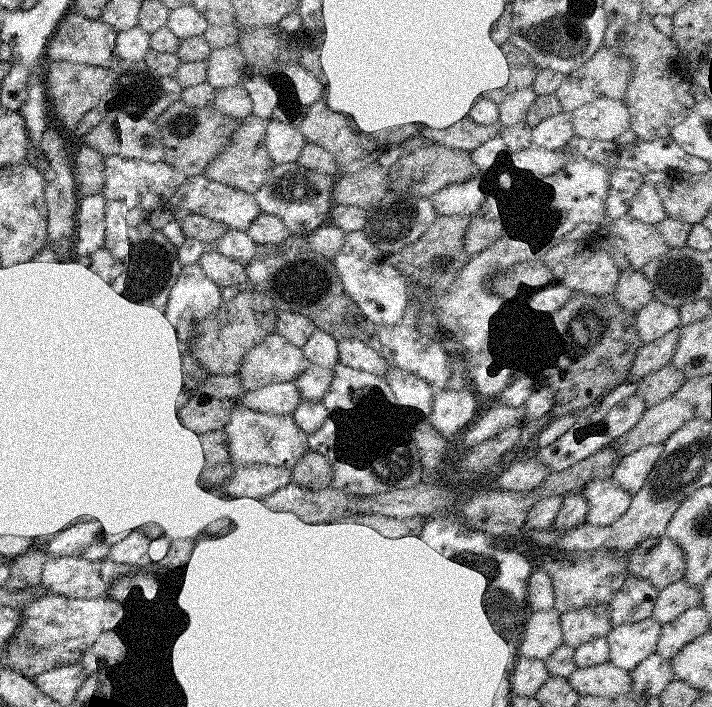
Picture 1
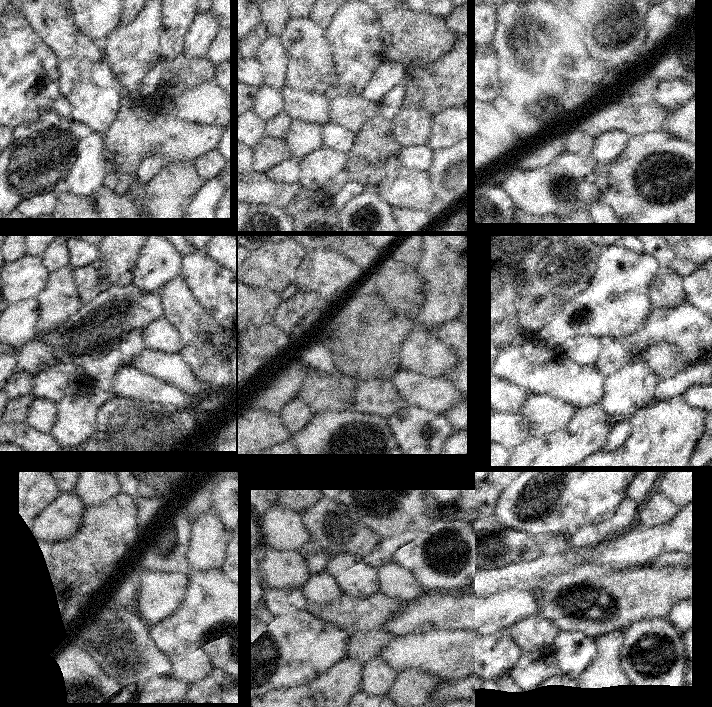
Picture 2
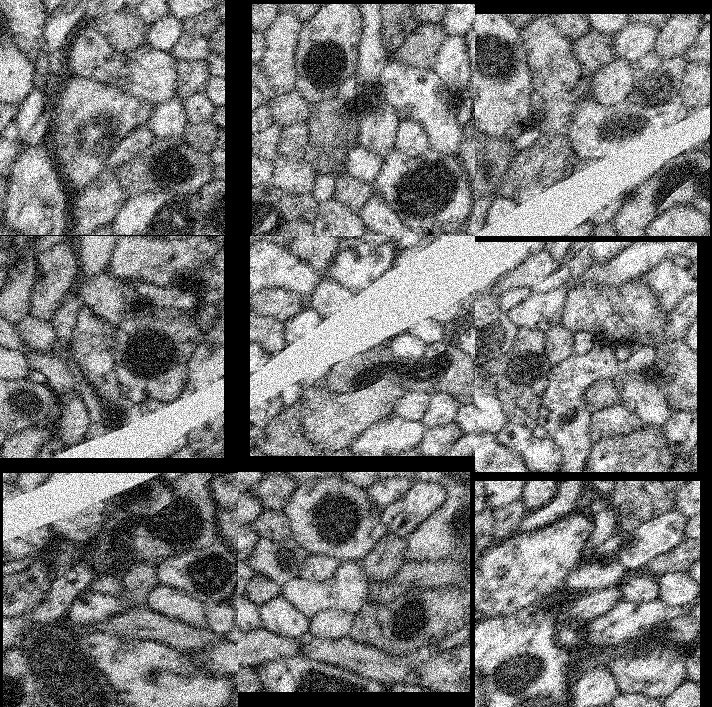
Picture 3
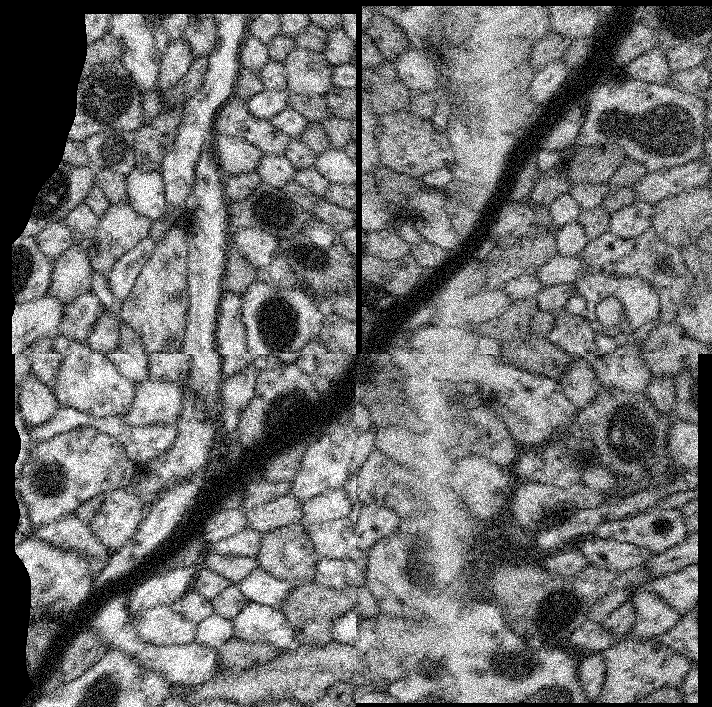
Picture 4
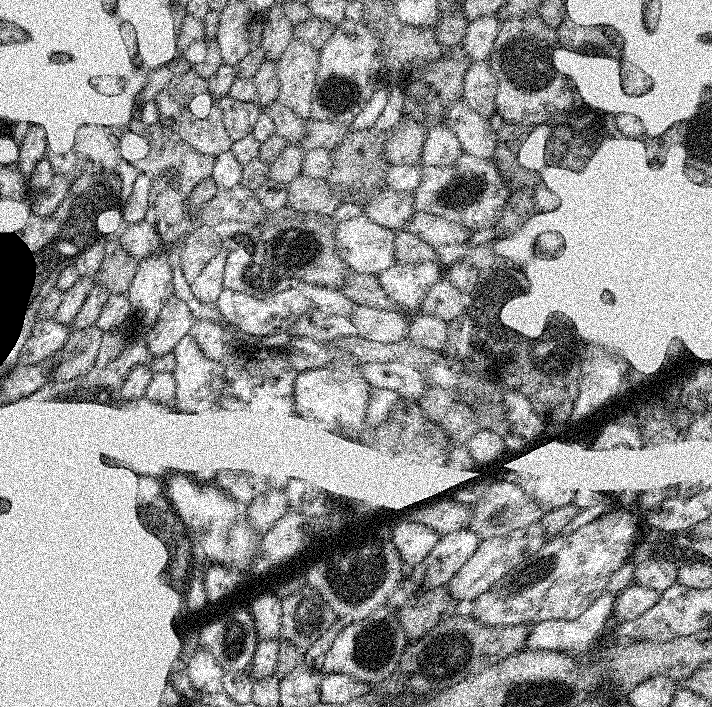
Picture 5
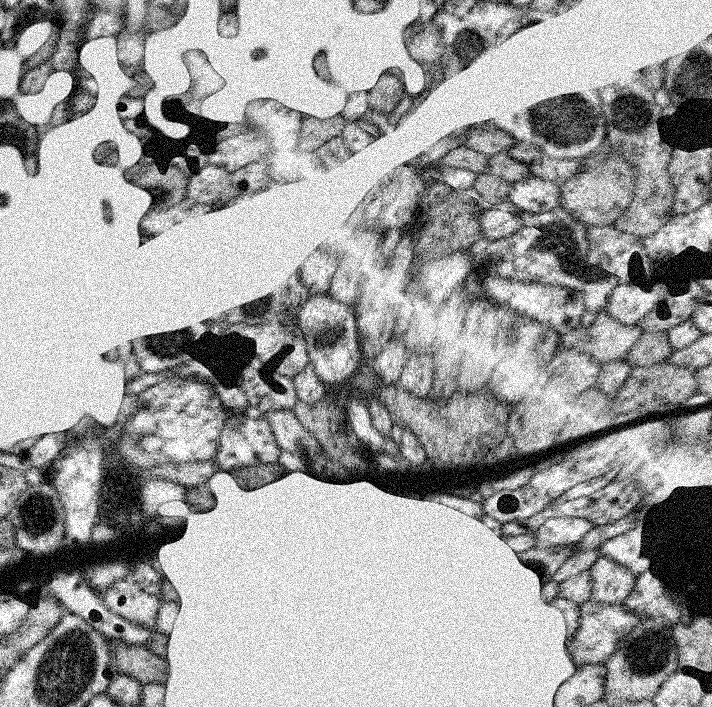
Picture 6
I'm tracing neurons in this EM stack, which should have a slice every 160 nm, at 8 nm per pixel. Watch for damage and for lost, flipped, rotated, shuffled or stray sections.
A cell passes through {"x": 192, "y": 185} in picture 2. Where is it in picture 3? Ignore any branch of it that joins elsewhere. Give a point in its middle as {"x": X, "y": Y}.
{"x": 97, "y": 206}

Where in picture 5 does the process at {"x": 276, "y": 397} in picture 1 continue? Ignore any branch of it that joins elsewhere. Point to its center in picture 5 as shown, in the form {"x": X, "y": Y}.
{"x": 445, "y": 516}

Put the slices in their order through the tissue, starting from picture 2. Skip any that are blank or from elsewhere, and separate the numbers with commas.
2, 5, 3, 1, 4, 6

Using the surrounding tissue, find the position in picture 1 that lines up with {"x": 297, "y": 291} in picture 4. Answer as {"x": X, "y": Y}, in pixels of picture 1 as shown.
{"x": 146, "y": 158}

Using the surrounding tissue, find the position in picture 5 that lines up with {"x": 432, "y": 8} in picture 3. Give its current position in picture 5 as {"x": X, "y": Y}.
{"x": 449, "y": 30}

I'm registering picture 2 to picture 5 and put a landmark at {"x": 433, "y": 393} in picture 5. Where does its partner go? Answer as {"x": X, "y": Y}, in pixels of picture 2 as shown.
{"x": 380, "y": 283}

